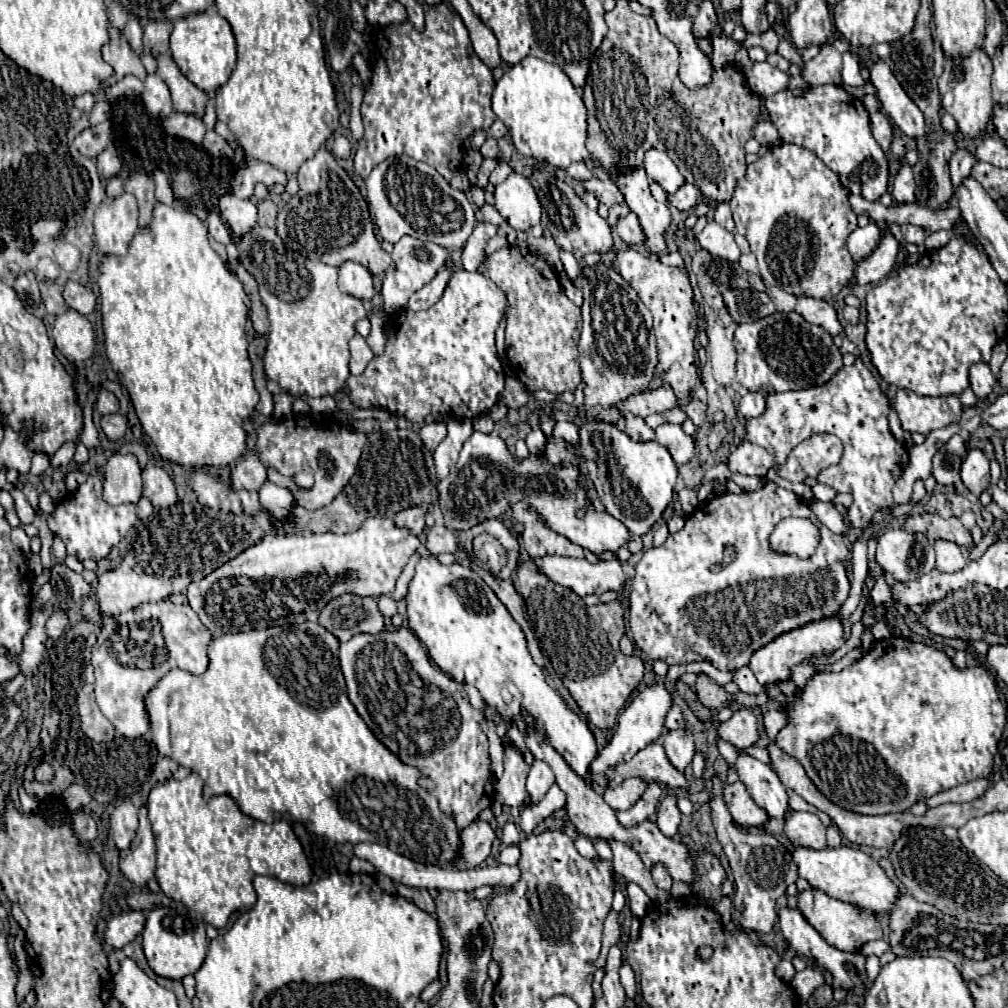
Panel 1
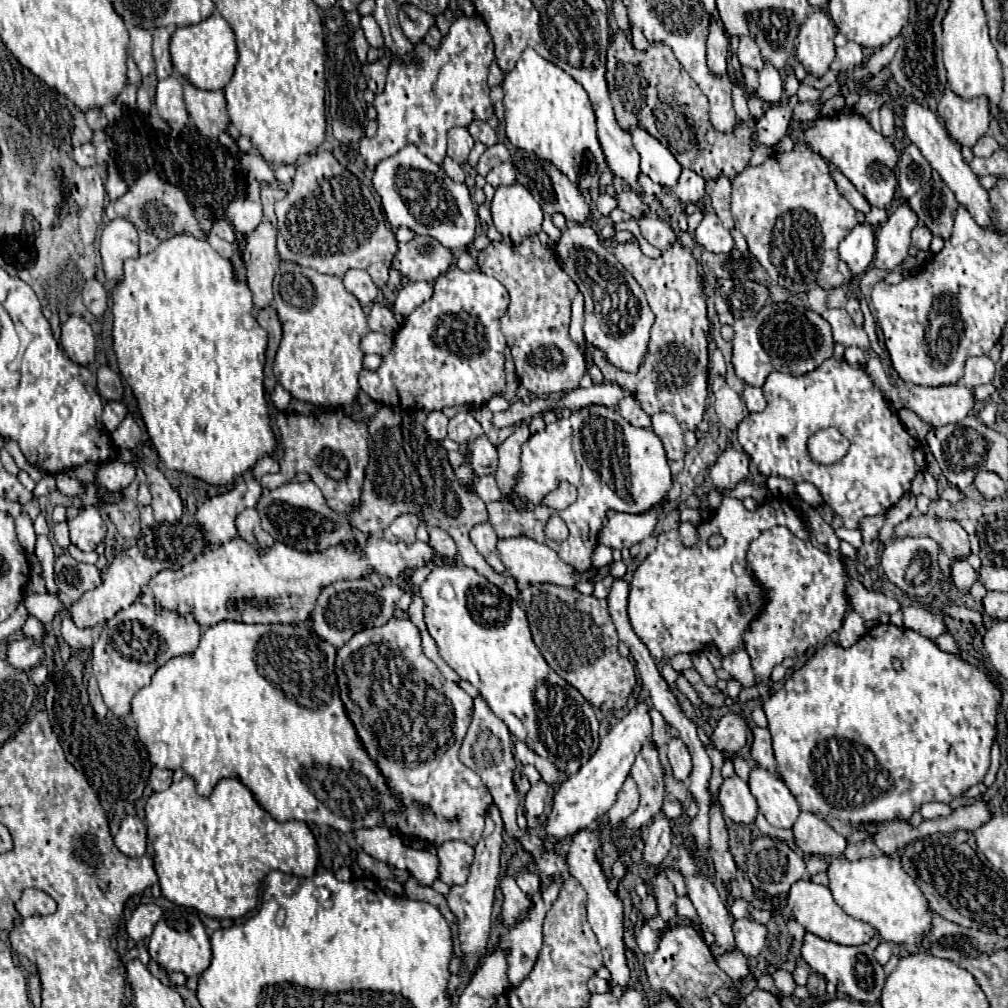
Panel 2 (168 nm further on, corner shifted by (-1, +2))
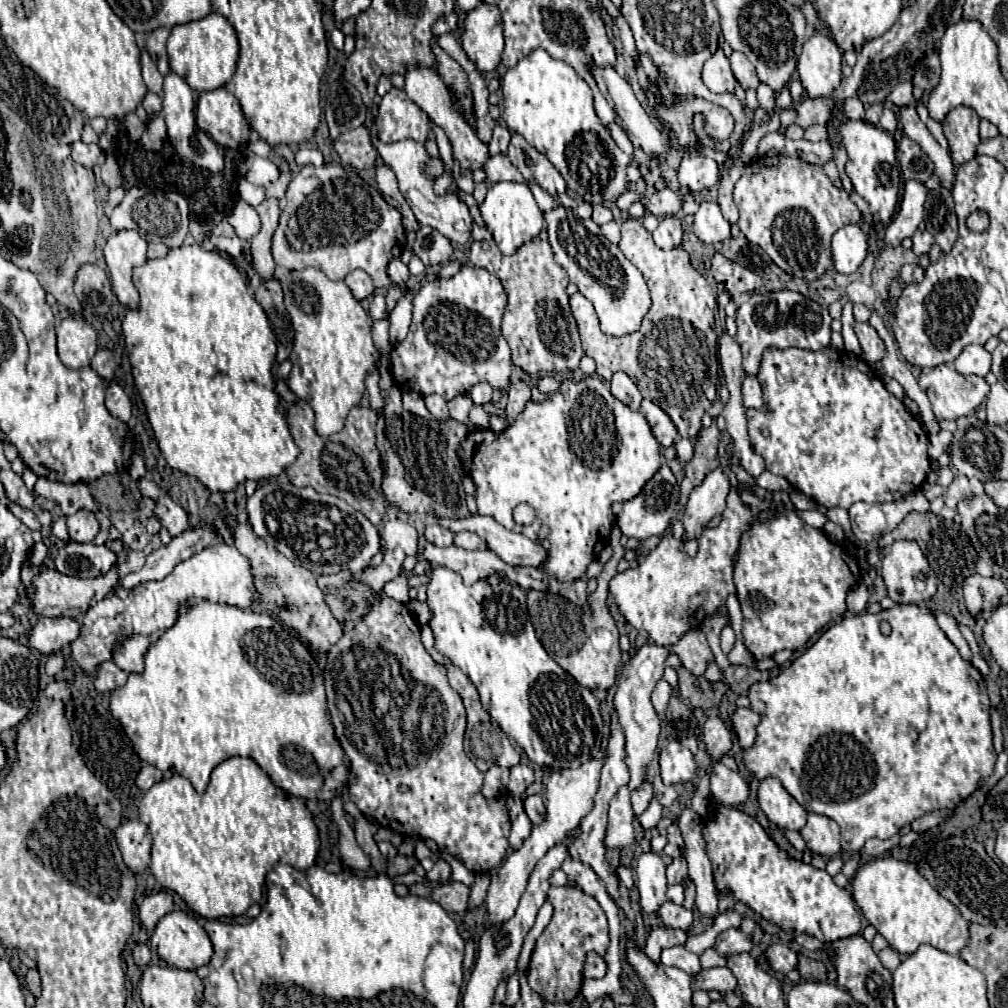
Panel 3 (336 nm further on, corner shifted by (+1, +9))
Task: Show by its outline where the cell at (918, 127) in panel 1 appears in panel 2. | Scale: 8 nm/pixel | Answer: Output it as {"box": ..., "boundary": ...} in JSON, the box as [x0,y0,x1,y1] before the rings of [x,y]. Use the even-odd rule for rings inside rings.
{"box":[903,102,991,228],"boundary":[[[907,102],[905,112],[903,112],[903,126],[905,126],[905,134],[909,136],[909,140],[921,150],[921,154],[929,160],[929,164],[933,166],[933,170],[939,172],[939,176],[943,178],[943,182],[953,190],[953,194],[957,196],[957,202],[963,204],[975,218],[975,222],[983,228],[987,228],[991,224],[991,216],[989,216],[989,196],[987,190],[979,184],[977,176],[971,172],[971,168],[963,162],[961,156],[961,148],[957,142],[953,142],[943,126],[943,122],[939,120],[937,114],[933,114],[927,106],[919,104],[919,102]]]}

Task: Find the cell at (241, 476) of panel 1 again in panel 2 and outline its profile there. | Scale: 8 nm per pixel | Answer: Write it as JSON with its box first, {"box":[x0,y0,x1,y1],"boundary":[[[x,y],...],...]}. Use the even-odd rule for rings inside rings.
{"box":[195,480,261,548],"boundary":[[[239,480],[233,490],[209,498],[195,514],[197,524],[205,528],[209,536],[209,548],[217,548],[237,536],[235,518],[245,510],[253,508],[261,496],[261,484],[257,480]]]}

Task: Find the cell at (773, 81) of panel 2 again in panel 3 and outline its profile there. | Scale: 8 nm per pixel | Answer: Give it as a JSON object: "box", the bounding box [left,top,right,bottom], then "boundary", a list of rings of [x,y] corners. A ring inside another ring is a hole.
{"box":[757,83,775,115],"boundary":[[[761,83],[759,87],[757,87],[757,97],[759,97],[759,105],[771,115],[773,113],[773,101],[775,101],[775,91],[769,87],[769,85],[765,85],[765,83]]]}

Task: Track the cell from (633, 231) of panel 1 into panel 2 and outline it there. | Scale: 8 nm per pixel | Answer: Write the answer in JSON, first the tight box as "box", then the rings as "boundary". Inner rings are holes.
{"box":[639,216,677,250],"boundary":[[[645,216],[645,218],[639,220],[639,228],[641,228],[643,236],[647,238],[647,242],[649,242],[651,246],[659,248],[659,250],[669,248],[669,246],[677,240],[677,236],[675,236],[671,224],[665,222],[665,220],[659,220],[659,218]]]}

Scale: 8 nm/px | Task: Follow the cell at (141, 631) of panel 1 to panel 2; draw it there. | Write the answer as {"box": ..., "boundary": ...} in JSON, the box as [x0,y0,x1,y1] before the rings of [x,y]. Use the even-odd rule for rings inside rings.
{"box":[93,604,201,718],"boundary":[[[131,604],[127,610],[117,612],[101,630],[99,640],[93,646],[93,674],[99,680],[99,688],[107,708],[127,718],[131,710],[131,698],[151,682],[155,670],[173,656],[191,654],[199,646],[201,630],[193,616],[179,616],[177,612],[163,612],[155,606]]]}

